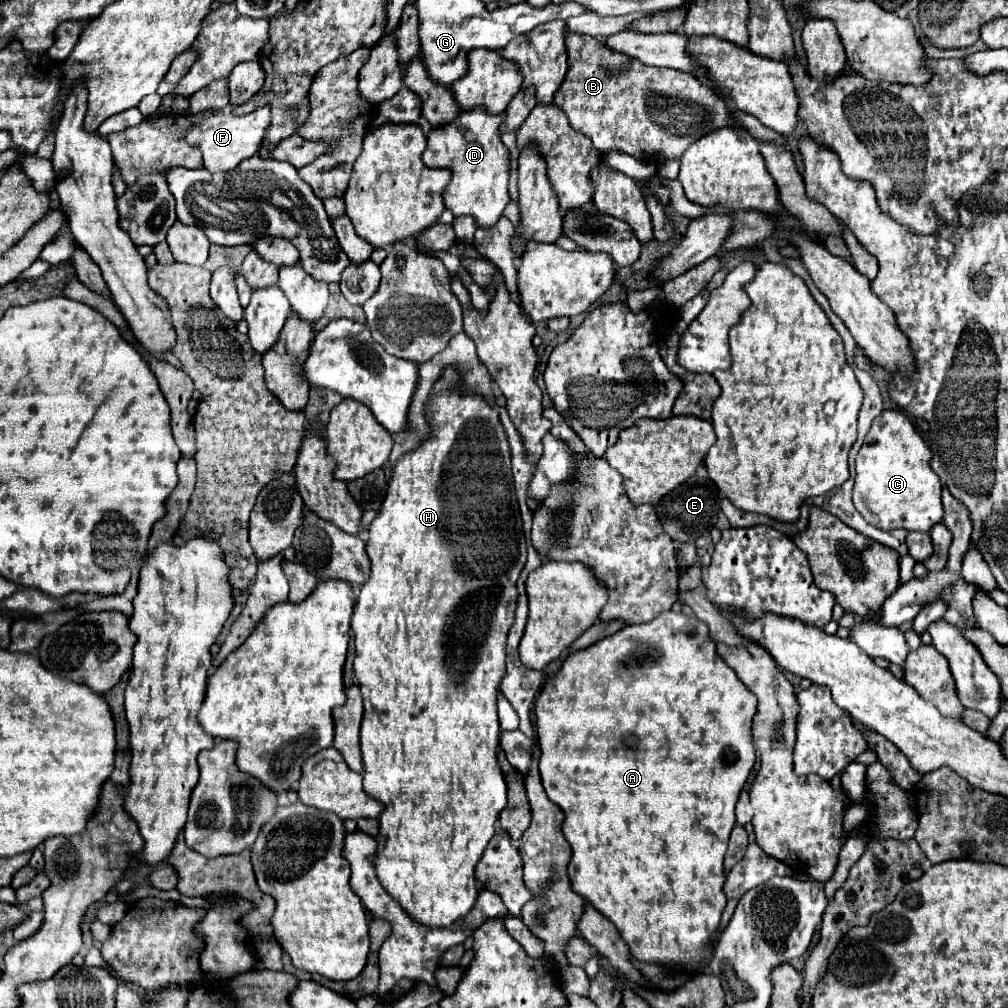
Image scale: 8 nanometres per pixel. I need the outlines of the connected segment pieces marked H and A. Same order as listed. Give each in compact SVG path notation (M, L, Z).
M448 367L448 371L444 371L444 379L440 379L440 383L432 387L432 395L426 403L426 419L432 429L432 435L424 439L424 443L420 443L420 447L416 447L412 455L400 455L400 463L396 463L386 489L382 509L368 529L366 553L370 557L372 569L368 581L362 585L362 591L358 595L356 611L352 617L352 633L356 643L354 675L360 683L364 697L364 719L360 731L364 759L364 791L376 801L384 803L384 811L380 815L376 873L384 889L402 905L404 911L408 911L408 915L430 927L448 927L458 917L466 915L476 901L478 887L474 879L474 867L494 835L498 813L506 805L506 783L496 759L500 745L496 695L504 679L506 635L508 627L512 627L516 611L516 579L526 563L526 541L510 469L512 455L498 411L488 405L484 395L460 395L460 379L456 379L456 371Z
M662 613L644 625L626 625L618 633L600 639L592 647L580 649L566 657L560 671L546 677L540 697L534 703L536 715L536 735L540 743L540 775L546 795L564 811L564 837L572 847L572 859L568 865L568 875L572 889L588 899L606 919L610 919L624 941L630 945L632 957L652 963L662 963L670 967L700 969L712 955L712 937L718 929L720 915L726 907L726 897L722 893L724 885L724 853L728 845L730 831L734 829L734 807L738 795L744 789L756 761L752 747L752 717L756 715L756 697L746 689L746 685L736 677L736 673L716 655L716 643L708 635L708 625L696 617L684 613Z

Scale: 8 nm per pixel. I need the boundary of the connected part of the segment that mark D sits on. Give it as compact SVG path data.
M479 107L471 111L460 111L452 123L430 129L428 147L422 155L428 167L448 167L452 171L452 181L444 191L446 209L450 209L456 217L476 217L478 227L492 227L510 203L510 151L502 143L498 129L505 117L504 112L492 115Z

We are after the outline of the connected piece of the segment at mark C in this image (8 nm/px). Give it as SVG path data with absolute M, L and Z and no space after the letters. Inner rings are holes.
M888 409L882 411L866 439L864 445L856 457L856 485L852 491L854 505L858 513L874 527L880 527L884 531L892 529L906 529L906 531L930 531L930 527L938 521L942 521L944 509L942 509L942 483L938 475L930 467L932 461L932 451L924 443L924 439L918 435L910 419L900 411L900 409Z

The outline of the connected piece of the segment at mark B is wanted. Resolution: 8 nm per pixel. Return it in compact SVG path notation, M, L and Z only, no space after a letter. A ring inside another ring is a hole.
M570 31L566 47L568 75L556 91L554 105L564 109L570 125L588 135L600 153L620 149L642 163L660 167L670 159L680 159L704 135L722 127L736 127L726 101L712 87L684 71L644 65L638 59L610 51L592 37Z

